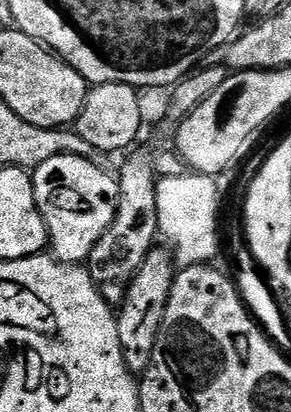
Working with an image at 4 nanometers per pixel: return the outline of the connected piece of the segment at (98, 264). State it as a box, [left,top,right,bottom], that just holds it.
[86,159,160,309]

